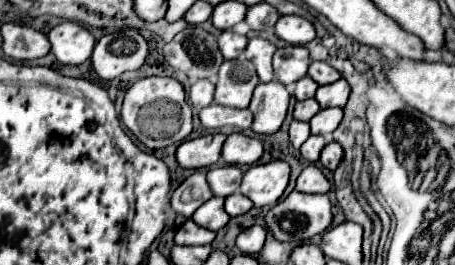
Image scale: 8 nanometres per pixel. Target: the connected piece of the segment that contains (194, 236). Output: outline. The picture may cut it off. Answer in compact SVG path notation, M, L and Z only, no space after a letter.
M187 220L175 234L175 244L183 246L199 246L199 244L211 244L215 238L215 232L197 226L193 220Z

